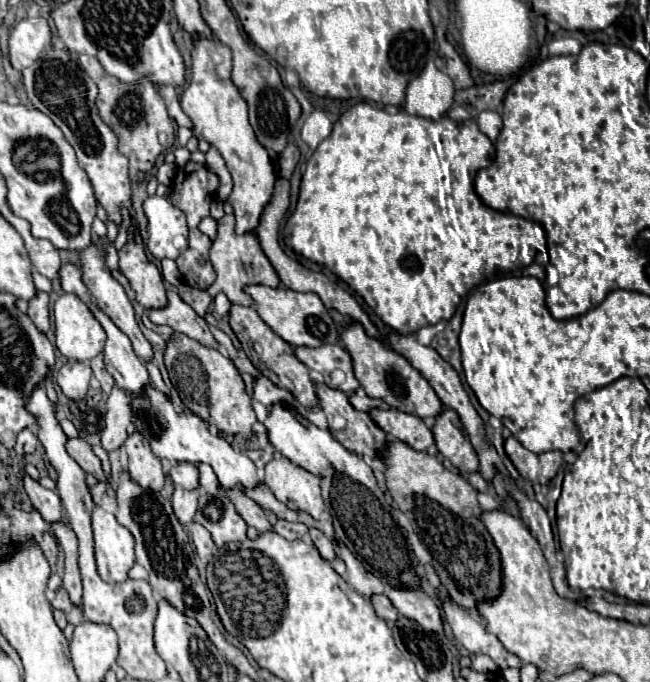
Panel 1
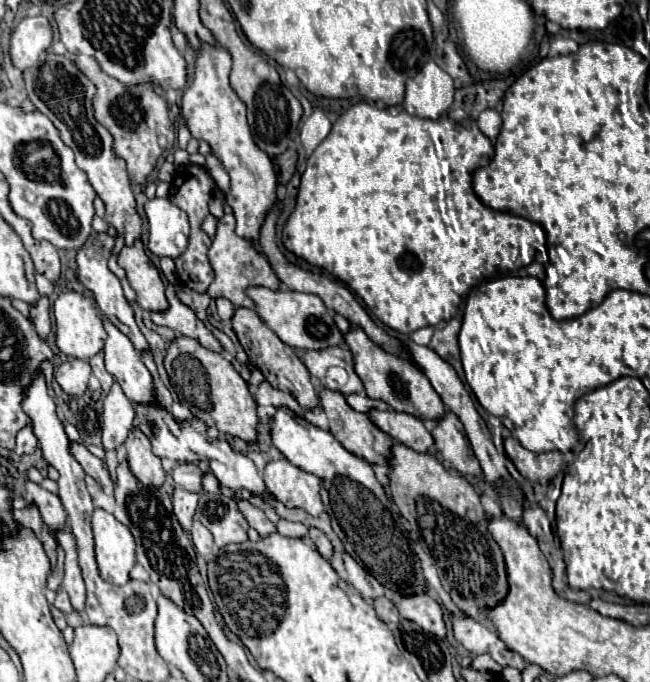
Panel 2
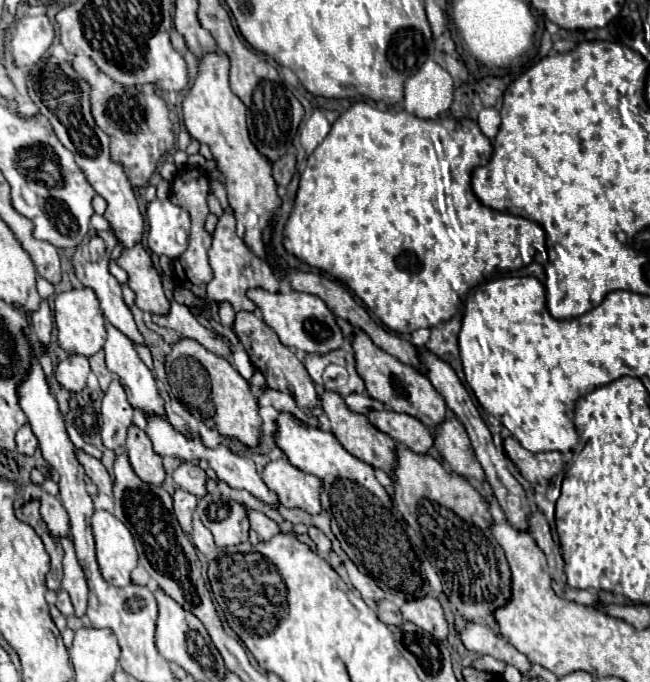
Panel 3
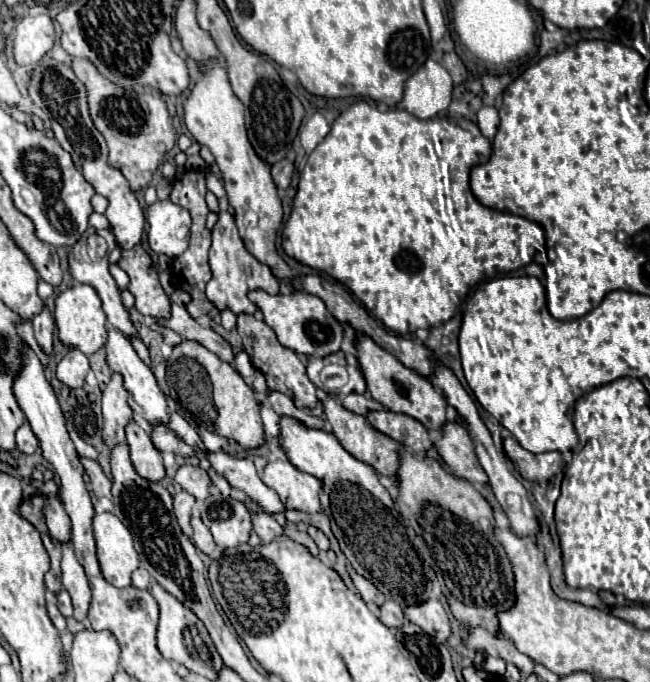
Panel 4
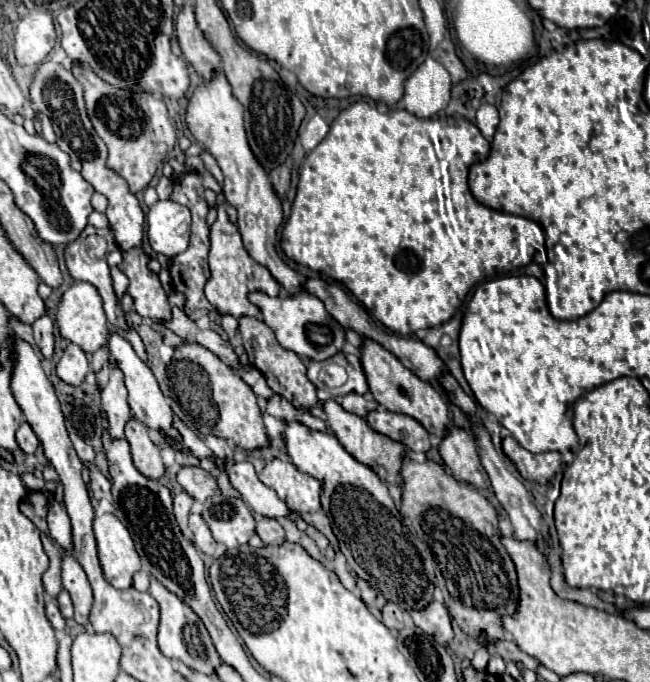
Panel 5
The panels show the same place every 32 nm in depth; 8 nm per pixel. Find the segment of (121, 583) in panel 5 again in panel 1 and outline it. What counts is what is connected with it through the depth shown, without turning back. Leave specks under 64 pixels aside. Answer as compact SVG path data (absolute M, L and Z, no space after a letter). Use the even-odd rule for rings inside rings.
M94 508L92 512L92 530L96 540L96 564L100 578L110 584L124 582L128 578L128 570L134 566L134 536L114 518L114 514L102 508Z

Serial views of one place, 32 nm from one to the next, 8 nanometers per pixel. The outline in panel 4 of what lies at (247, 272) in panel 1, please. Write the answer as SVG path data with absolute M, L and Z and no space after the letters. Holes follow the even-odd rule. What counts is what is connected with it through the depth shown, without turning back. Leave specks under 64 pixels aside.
M205 172L206 187L213 192L219 201L218 222L212 228L212 248L210 248L210 270L212 278L206 284L206 298L218 308L218 310L232 310L236 316L240 312L244 314L256 314L256 306L252 303L246 294L250 290L264 290L268 294L278 294L280 282L274 278L270 268L266 264L260 264L246 248L242 238L238 236L234 218L228 214L229 203L226 198L226 191L222 180L218 179L212 172Z

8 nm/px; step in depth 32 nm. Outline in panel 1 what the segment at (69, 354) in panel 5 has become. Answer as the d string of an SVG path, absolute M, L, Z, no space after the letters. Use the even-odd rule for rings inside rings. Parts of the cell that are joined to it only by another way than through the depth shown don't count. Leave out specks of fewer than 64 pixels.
M68 360L56 374L56 382L62 388L62 392L72 400L82 400L90 388L92 370L88 362Z

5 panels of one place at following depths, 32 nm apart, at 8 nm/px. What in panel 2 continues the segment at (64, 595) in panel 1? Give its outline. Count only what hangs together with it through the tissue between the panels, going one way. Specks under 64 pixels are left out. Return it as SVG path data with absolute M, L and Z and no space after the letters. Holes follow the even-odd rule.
M62 588L56 592L56 600L54 600L54 606L58 608L58 610L62 610L64 614L70 614L74 608L72 608L72 604L70 604L70 598L68 598L68 592L64 592Z

